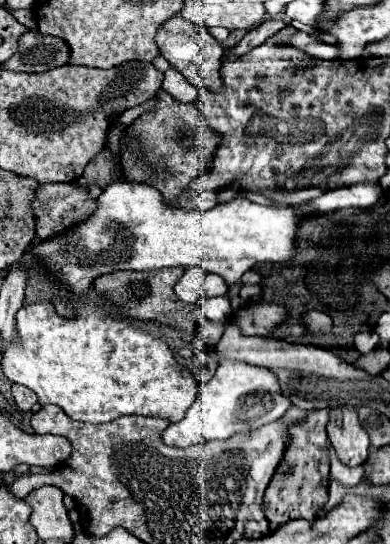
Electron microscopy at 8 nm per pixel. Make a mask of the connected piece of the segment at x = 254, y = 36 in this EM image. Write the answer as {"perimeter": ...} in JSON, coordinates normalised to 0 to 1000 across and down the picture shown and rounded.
{"perimeter":[[[687,35],[677,42],[667,42],[651,57],[636,57],[615,79],[605,79],[600,86],[590,86],[585,94],[595,94],[600,101],[631,101],[636,94],[646,94],[651,86],[672,83],[692,64],[703,64],[708,57],[718,57],[733,42],[718,35]]]}

